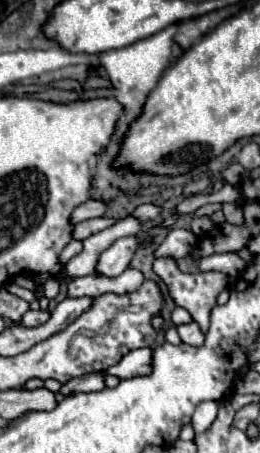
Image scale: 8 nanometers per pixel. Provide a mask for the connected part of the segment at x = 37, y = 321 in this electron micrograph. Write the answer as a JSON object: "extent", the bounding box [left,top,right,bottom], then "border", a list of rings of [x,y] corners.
{"extent":[19,310,49,328],"border":[[[29,310],[29,312],[25,312],[25,314],[21,316],[19,324],[21,324],[21,326],[27,326],[27,328],[33,328],[33,326],[45,324],[47,320],[49,320],[49,312],[45,312],[45,310]]]}

